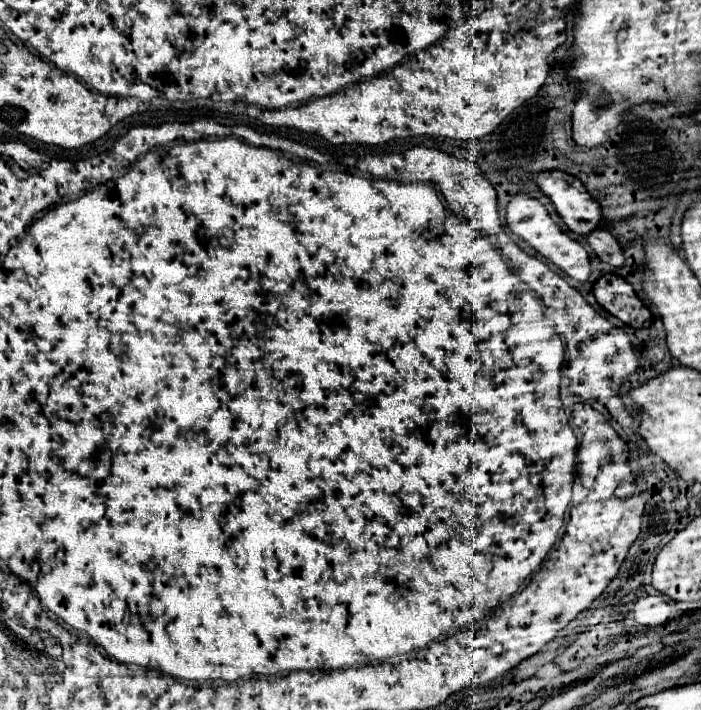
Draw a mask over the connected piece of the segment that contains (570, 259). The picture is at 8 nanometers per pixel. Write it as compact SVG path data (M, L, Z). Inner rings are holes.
M516 194L508 208L506 208L506 222L508 222L508 228L520 236L522 240L526 240L532 248L536 248L544 258L552 260L562 272L566 272L570 278L578 280L578 282L586 282L588 276L590 276L590 256L586 252L586 248L572 240L566 232L562 232L562 228L558 224L552 222L548 210L544 204L540 204L536 198L532 198L530 194Z

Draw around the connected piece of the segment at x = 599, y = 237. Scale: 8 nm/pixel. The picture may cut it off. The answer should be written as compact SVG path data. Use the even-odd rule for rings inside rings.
M604 228L594 230L588 236L588 244L592 246L592 250L598 254L598 258L602 262L610 262L610 266L614 266L614 268L622 268L624 266L622 246L608 230L604 230Z

